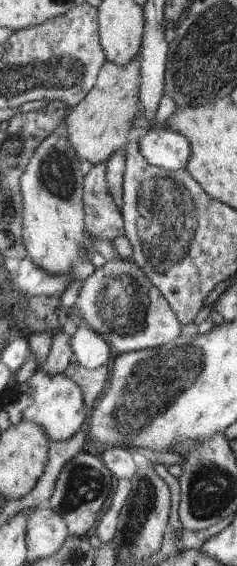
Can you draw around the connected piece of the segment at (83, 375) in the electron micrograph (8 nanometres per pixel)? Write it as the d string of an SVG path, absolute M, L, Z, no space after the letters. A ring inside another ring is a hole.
M73 361L64 374L72 379L73 383L81 389L83 403L87 408L91 408L93 403L100 399L105 391L105 386L110 379L107 365L98 369L87 369L83 365ZM108 379L108 380L107 380Z

